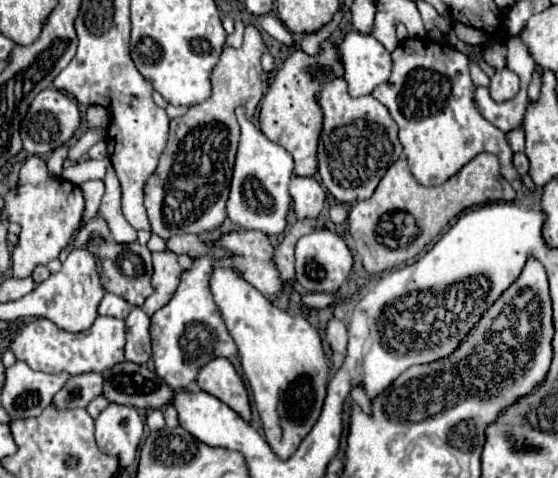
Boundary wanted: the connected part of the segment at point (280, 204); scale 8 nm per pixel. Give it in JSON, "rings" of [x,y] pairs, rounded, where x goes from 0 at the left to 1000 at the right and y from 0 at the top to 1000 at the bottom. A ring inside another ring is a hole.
{"rings":[[[423,228],[423,249],[430,257],[430,299],[419,341],[419,370],[409,412],[409,454],[434,479],[459,479],[477,492],[498,492],[513,475],[513,450],[520,441],[516,383],[523,374],[523,328],[502,303],[480,295],[459,257],[444,253],[437,228]]]}

